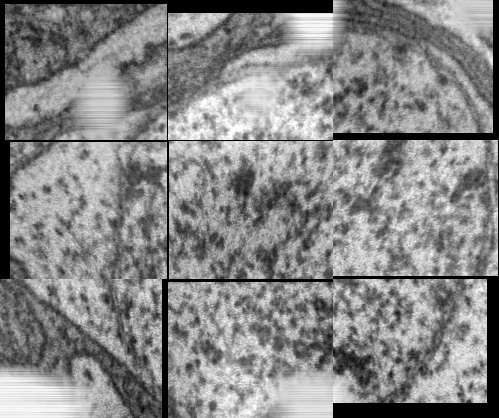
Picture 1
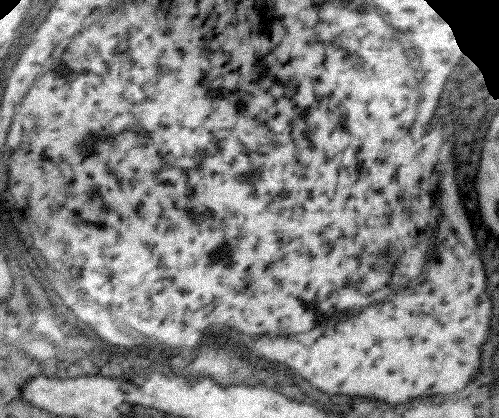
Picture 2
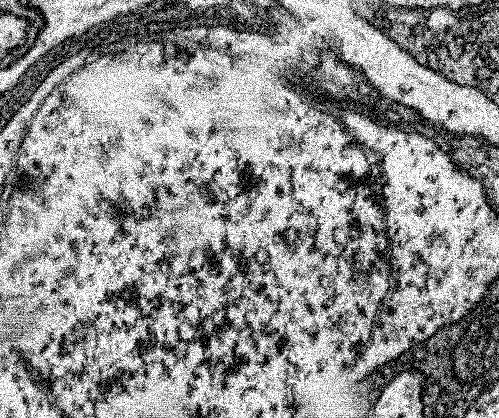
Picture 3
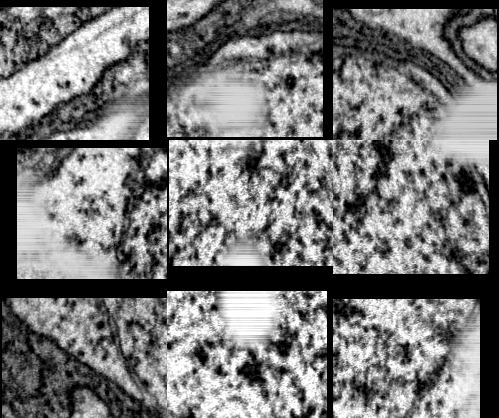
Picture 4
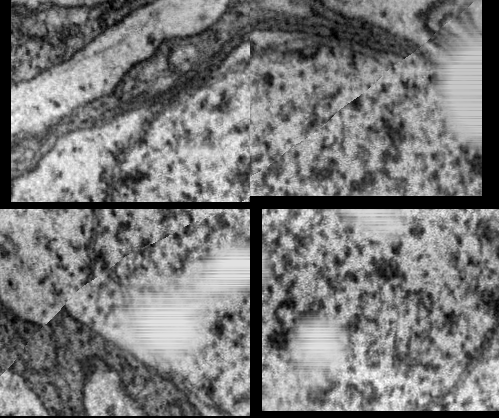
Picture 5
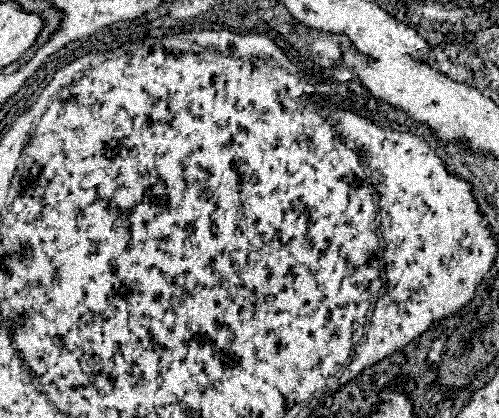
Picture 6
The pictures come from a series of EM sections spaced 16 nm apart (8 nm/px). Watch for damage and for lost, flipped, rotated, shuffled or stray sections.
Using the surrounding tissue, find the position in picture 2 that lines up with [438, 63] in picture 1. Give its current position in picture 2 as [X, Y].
[3, 171]

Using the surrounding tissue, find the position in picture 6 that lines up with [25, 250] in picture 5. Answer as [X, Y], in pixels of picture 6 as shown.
[449, 247]

